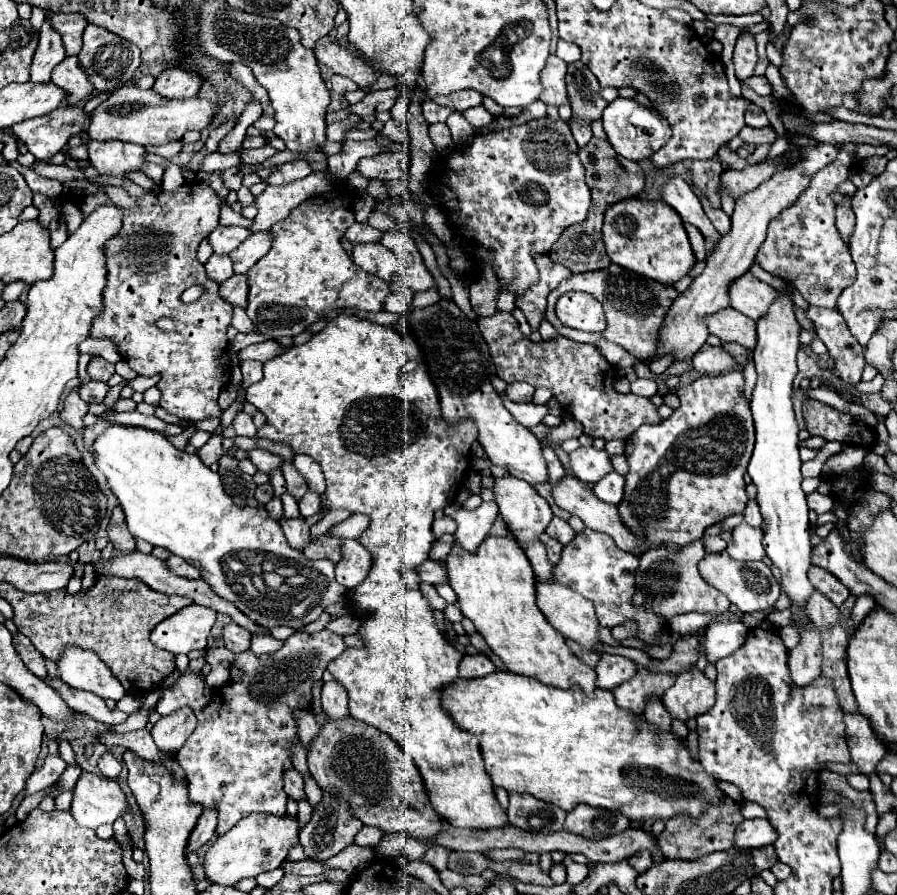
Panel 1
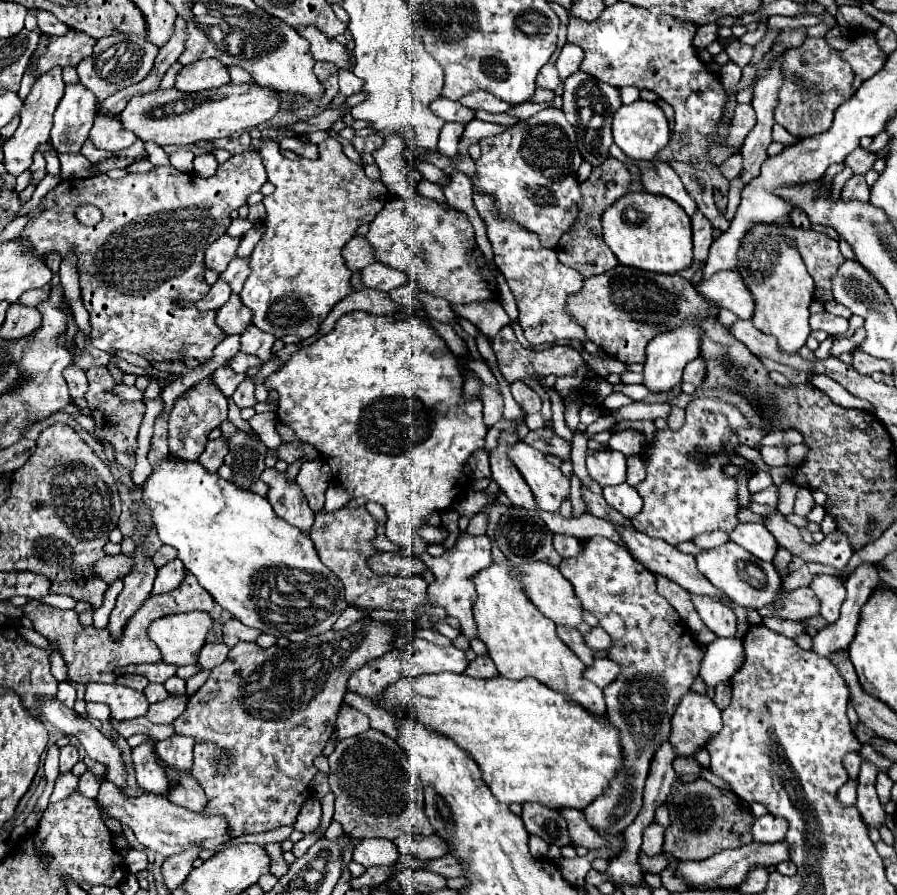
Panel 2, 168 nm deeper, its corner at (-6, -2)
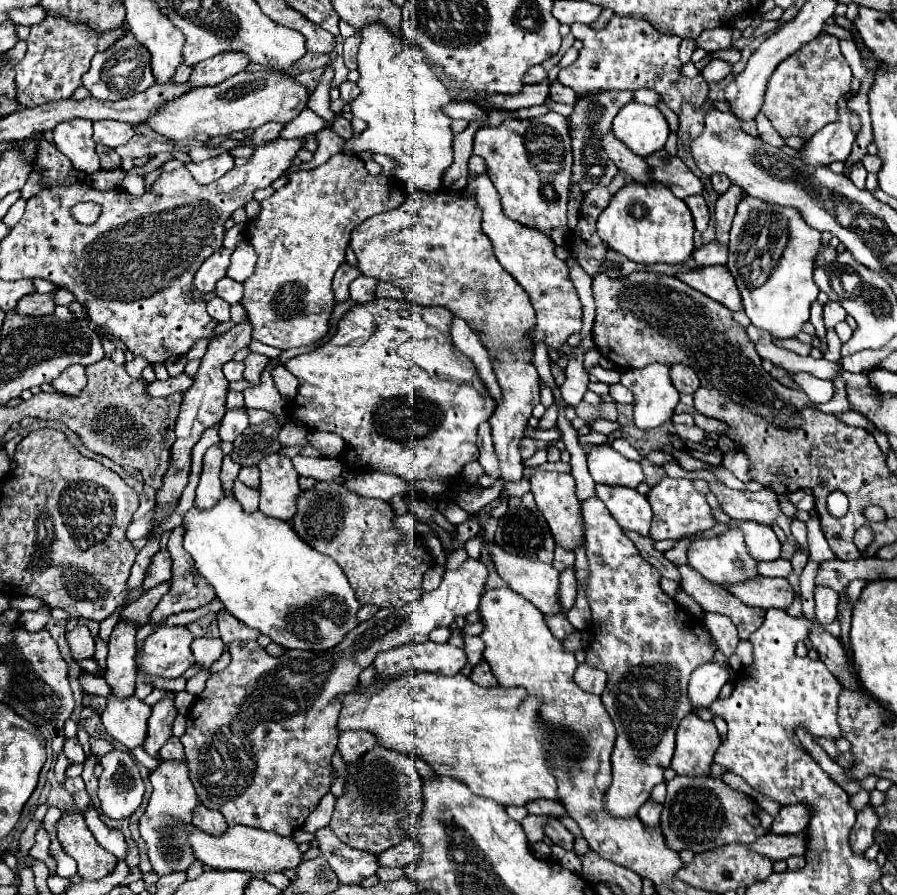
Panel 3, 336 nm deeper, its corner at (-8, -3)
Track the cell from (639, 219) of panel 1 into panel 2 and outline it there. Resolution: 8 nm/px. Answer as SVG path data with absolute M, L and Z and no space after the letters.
M627 194L603 212L603 238L617 260L657 274L677 274L693 264L691 222L673 200L653 194Z

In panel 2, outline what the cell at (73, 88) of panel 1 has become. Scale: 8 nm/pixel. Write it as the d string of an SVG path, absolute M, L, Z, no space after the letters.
M81 82L65 84L65 94L53 116L51 142L57 152L79 152L95 120L97 98Z

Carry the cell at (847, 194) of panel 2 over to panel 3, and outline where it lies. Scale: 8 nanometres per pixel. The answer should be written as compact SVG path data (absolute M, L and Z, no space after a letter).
M861 161L855 163L853 169L851 169L851 175L849 175L849 179L853 181L853 185L857 185L859 189L865 189L865 177L867 177L867 171L865 171L863 163Z

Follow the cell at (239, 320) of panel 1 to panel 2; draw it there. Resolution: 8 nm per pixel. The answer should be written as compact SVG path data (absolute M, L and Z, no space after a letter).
M249 324L247 328L245 328L245 332L241 332L241 352L247 352L247 354L255 354L255 356L259 356L262 360L262 364L257 367L250 368L246 372L246 376L254 376L271 358L271 348L273 348L273 344L275 344L275 336L273 334L267 334L267 332L263 332L263 330L259 330L255 324Z

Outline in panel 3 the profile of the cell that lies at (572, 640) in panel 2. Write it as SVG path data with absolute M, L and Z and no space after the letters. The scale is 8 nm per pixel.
M555 613L555 615L545 615L545 623L551 629L551 633L563 641L567 635L571 635L575 631L575 627L567 621L567 617L563 613Z

